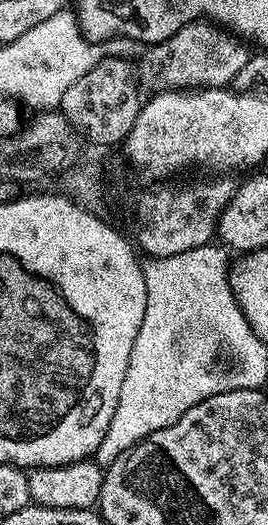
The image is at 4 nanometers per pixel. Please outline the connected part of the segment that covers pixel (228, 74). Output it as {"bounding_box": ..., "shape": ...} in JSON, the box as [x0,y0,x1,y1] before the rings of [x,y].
{"bounding_box":[137,19,249,93],"shape":[[[206,19],[195,20],[191,24],[181,26],[177,34],[163,40],[160,44],[152,44],[140,60],[137,60],[137,76],[145,85],[148,84],[152,93],[177,92],[180,90],[194,90],[197,88],[225,88],[241,74],[249,55],[248,45],[234,32]]]}

